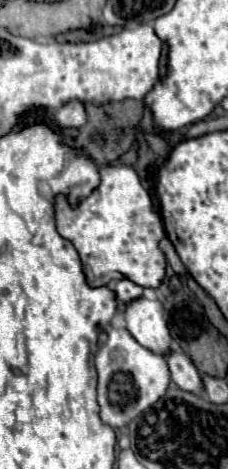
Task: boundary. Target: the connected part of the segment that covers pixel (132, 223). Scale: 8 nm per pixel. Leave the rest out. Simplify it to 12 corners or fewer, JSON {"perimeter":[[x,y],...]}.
{"perimeter":[[98,165],[78,205],[56,195],[58,233],[90,287],[158,289],[166,233],[132,167]]}

